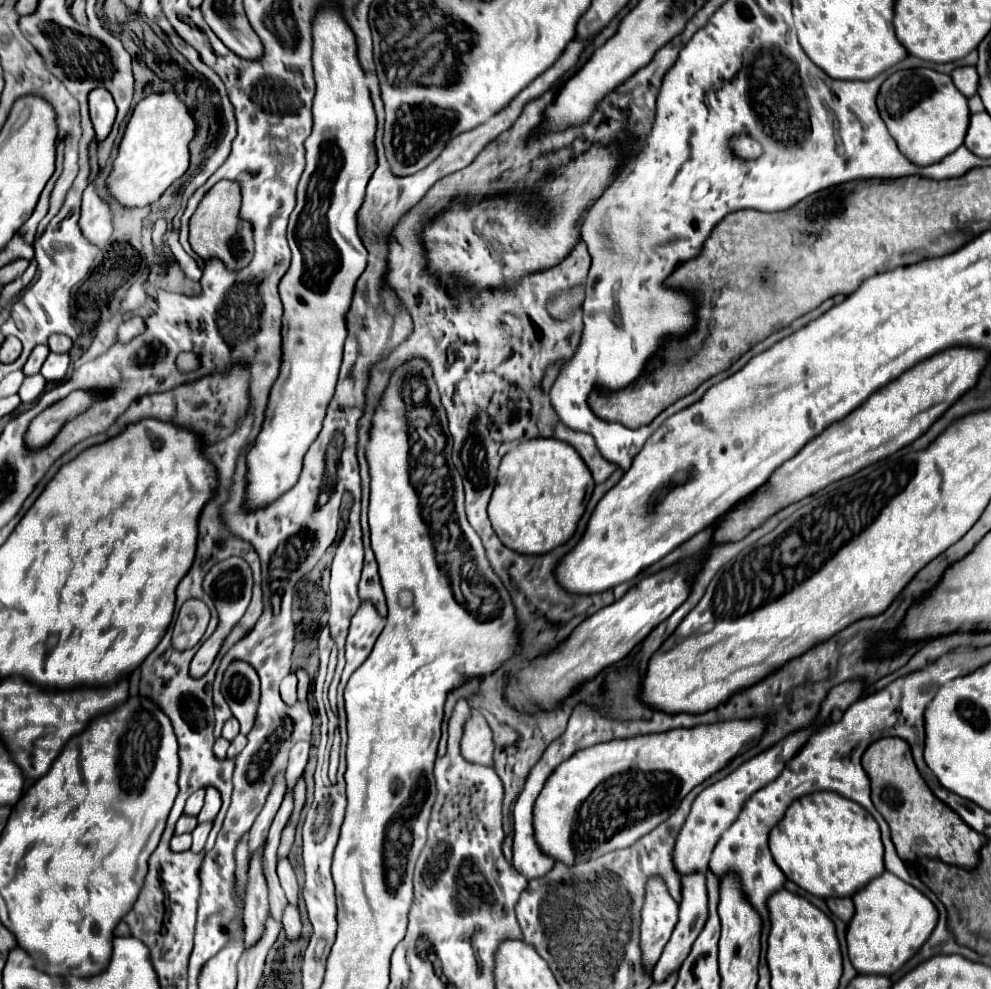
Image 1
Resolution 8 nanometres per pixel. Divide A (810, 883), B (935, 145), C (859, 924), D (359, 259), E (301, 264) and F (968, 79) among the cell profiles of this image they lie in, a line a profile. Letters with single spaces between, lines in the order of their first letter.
A
B
C
D E
F

